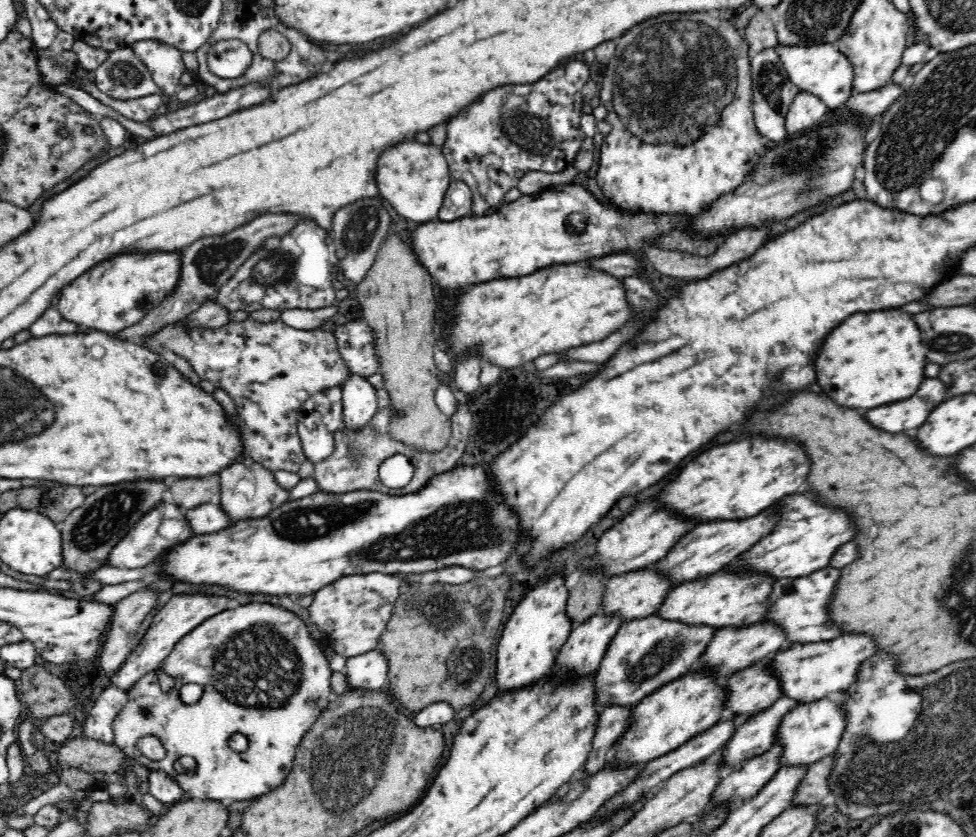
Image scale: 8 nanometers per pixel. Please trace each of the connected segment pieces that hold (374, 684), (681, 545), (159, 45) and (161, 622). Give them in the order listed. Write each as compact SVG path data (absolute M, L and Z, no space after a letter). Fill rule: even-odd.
M378 648L350 657L344 669L349 688L355 690L378 690L387 685L388 663L385 654Z
M779 508L762 510L758 516L740 518L740 520L708 520L700 523L686 536L683 536L669 554L654 564L672 582L678 584L696 578L706 578L714 572L724 569L740 558L749 548L752 548L762 537L774 532L776 525L781 521Z
M138 40L130 44L132 53L148 67L154 83L164 94L180 91L180 77L186 71L180 50L158 40Z
M182 592L182 594L171 597L153 616L153 621L141 643L131 652L125 663L117 672L108 675L109 684L127 691L138 678L142 678L150 670L156 670L183 636L192 632L196 626L202 624L211 616L226 610L228 602L227 596L216 596L214 594L204 594L203 592Z

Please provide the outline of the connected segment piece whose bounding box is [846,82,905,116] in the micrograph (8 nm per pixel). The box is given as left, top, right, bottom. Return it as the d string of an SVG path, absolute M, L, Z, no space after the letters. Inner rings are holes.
M888 83L887 86L866 93L854 93L846 101L846 106L862 116L876 116L890 108L892 102L896 102L904 94L904 86Z

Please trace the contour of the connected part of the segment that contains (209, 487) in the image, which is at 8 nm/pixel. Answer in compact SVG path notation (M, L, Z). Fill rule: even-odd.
M204 476L194 480L176 480L170 486L170 492L174 496L171 500L184 511L196 508L200 504L212 502L219 497L220 478L218 476Z

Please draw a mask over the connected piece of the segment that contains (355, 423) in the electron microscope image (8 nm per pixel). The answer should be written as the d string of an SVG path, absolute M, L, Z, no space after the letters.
M350 372L342 387L343 417L348 429L363 428L378 410L377 389L367 377Z

